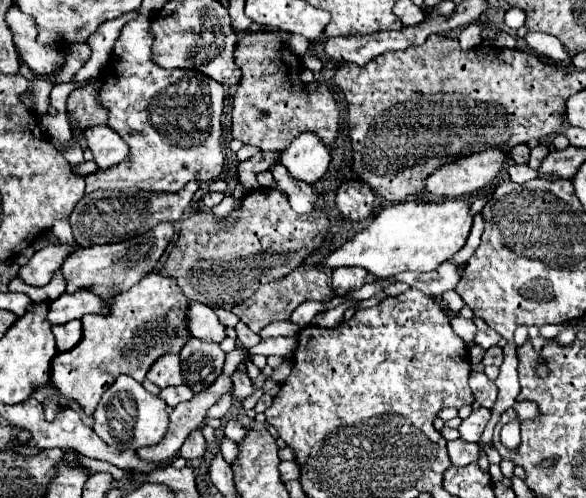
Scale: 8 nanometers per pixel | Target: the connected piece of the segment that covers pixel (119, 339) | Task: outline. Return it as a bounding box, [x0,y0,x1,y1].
[42,272,190,422]

